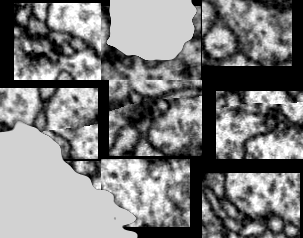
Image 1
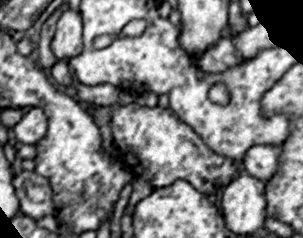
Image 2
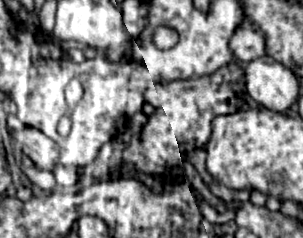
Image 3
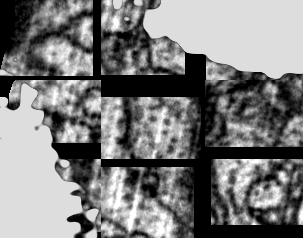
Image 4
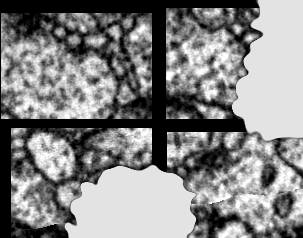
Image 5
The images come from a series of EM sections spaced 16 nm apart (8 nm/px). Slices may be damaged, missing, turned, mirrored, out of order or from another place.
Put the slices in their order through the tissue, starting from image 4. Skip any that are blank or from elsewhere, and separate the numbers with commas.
4, 3, 2, 1, 5

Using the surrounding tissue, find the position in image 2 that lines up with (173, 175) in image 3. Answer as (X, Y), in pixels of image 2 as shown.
(125, 159)

